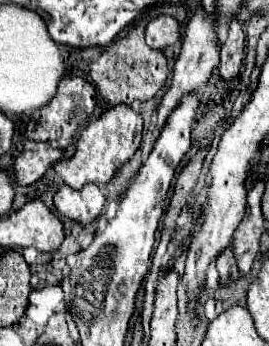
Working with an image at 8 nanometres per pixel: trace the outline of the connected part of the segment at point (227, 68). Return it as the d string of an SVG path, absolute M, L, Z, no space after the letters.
M233 18L229 26L229 36L221 44L221 64L219 64L221 78L231 80L233 76L237 76L243 64L243 56L245 56L245 32L239 20Z

